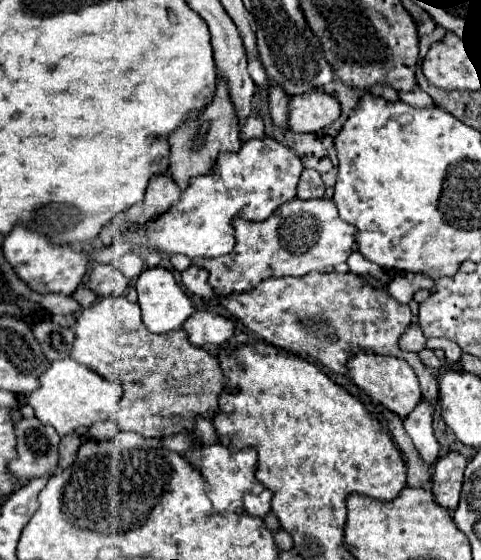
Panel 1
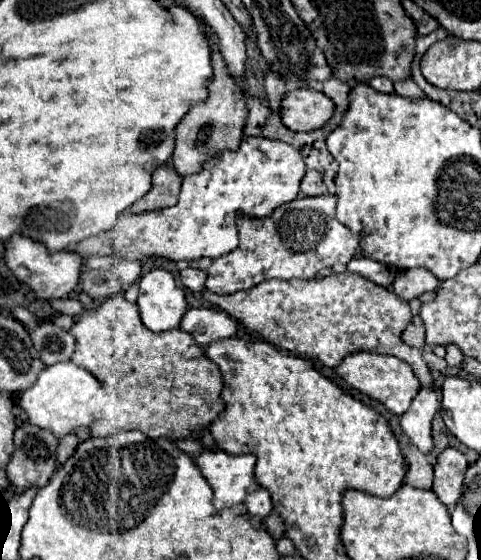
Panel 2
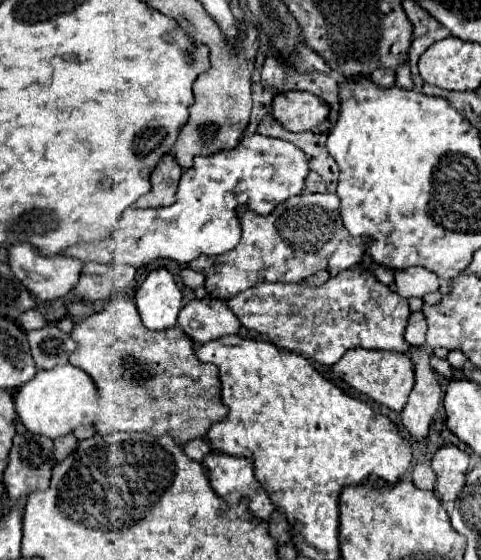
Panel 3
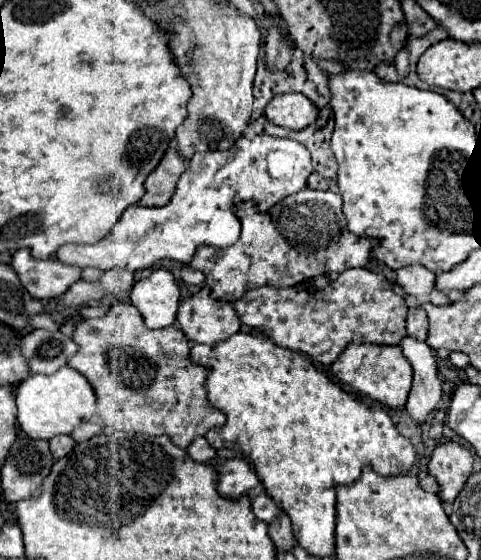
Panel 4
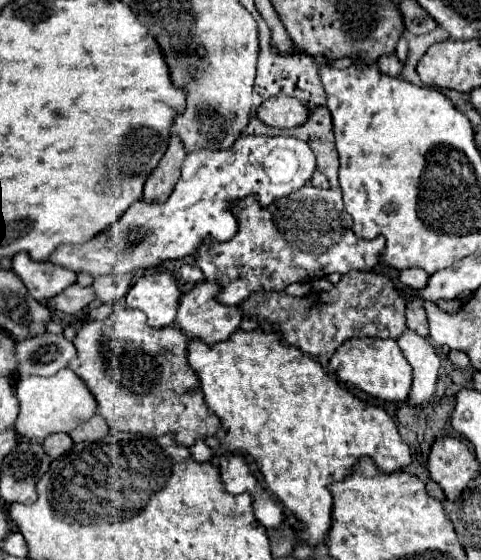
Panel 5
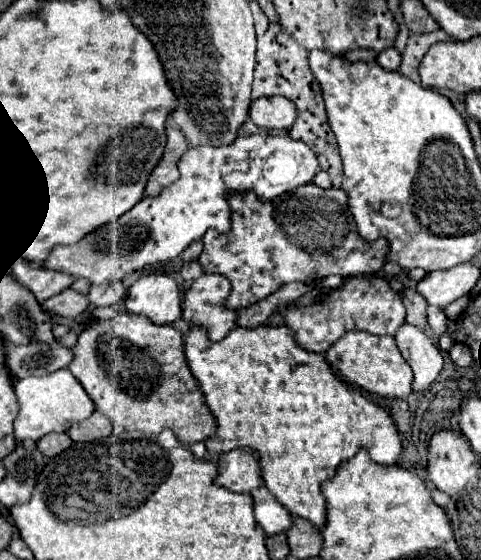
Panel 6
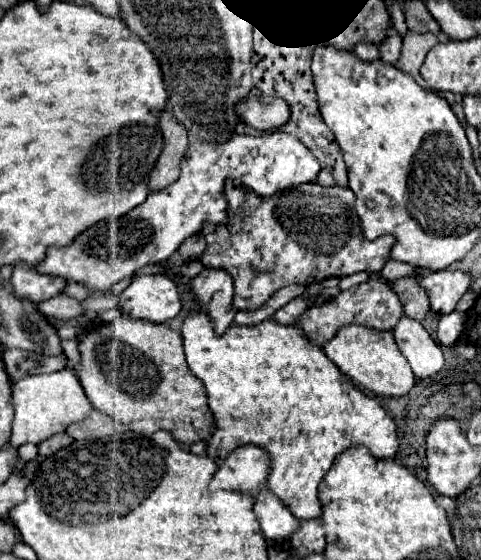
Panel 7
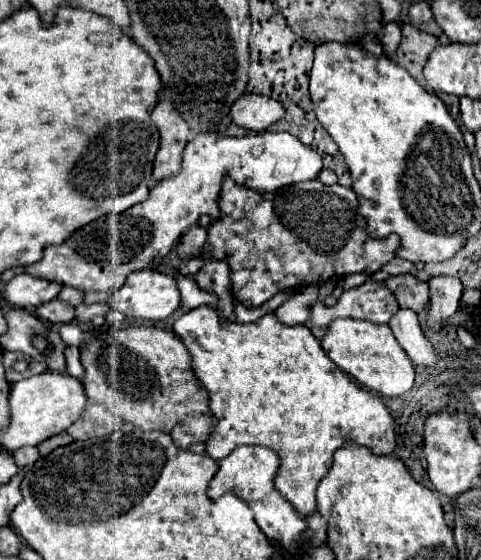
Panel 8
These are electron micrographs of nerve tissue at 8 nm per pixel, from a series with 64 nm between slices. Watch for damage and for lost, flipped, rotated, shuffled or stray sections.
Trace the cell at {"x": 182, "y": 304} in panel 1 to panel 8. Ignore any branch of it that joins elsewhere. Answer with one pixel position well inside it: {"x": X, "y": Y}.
{"x": 148, "y": 295}

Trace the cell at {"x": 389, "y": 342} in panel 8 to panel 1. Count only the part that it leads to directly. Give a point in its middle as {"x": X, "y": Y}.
{"x": 390, "y": 381}

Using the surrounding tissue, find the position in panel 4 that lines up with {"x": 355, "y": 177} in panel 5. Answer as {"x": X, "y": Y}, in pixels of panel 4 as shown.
{"x": 355, "y": 177}

